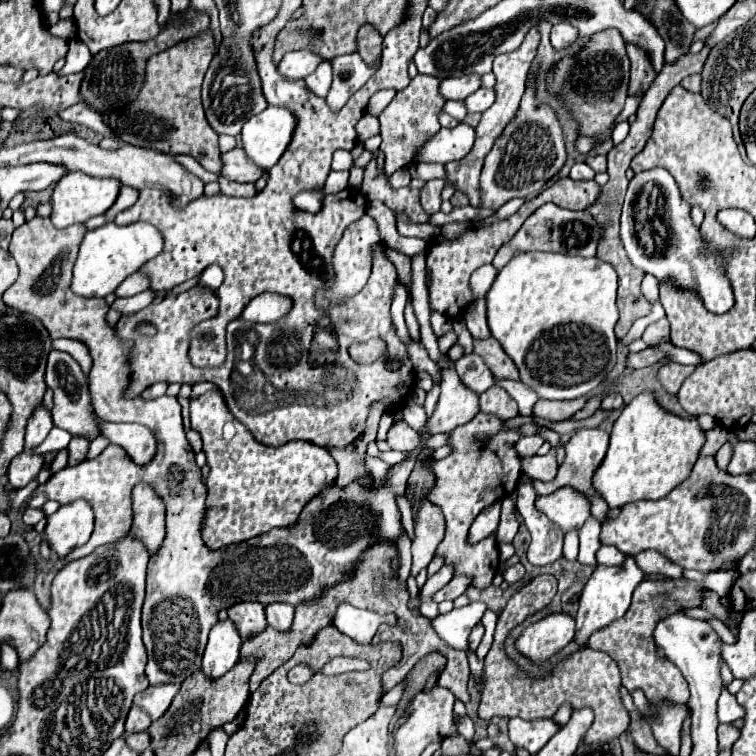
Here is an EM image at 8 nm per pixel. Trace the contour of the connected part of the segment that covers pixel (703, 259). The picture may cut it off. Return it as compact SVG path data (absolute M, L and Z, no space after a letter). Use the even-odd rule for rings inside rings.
M654 168L634 174L634 178L628 184L622 206L620 240L630 262L636 268L654 274L658 280L672 276L674 280L678 280L678 284L682 284L682 288L698 290L704 298L704 306L710 312L720 314L734 306L732 288L728 278L724 276L724 260L720 256L712 256L712 252L706 252L698 226L694 226L690 220L690 204L680 198L678 186L668 170ZM644 192L658 192L658 198L662 200L658 210L658 232L636 232L636 204L638 198L644 196Z

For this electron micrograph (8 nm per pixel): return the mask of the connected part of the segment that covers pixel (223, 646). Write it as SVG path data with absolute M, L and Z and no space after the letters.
M230 620L218 622L210 630L208 646L206 646L206 652L202 658L204 676L210 676L210 680L224 676L238 662L240 644L242 644L242 640L232 622Z

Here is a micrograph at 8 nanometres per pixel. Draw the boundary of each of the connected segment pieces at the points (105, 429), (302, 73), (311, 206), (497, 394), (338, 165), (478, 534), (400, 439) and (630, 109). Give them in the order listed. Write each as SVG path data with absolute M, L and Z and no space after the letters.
M98 418L98 426L102 436L114 444L120 444L130 456L154 456L156 452L156 440L152 432L140 424L108 422Z
M306 50L290 52L278 62L278 72L288 80L300 80L306 78L310 72L314 72L320 60L322 58L318 58L314 52L306 52Z
M302 192L294 198L296 208L308 210L308 212L318 212L322 206L322 196L316 192Z
M492 386L480 394L480 412L494 414L500 420L508 420L508 418L518 416L518 406L504 388Z
M338 150L338 152L334 152L334 158L332 158L331 163L332 170L349 170L352 165L353 160L350 158L350 152L346 152L346 150Z
M500 502L488 504L482 512L476 517L468 533L468 542L476 544L482 538L486 538L490 532L494 532L498 528L498 520L500 520Z
M398 420L390 426L386 442L390 444L392 450L412 450L420 444L420 438L416 430L412 430L404 420Z
M633 95L628 96L624 105L622 112L619 114L618 118L615 120L613 124L613 128L615 128L619 123L623 121L627 121L628 118L637 112L639 104L643 98L643 95Z

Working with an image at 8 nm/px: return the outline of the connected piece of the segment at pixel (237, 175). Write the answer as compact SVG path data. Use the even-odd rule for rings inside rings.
M232 148L230 152L220 154L222 156L222 172L220 176L226 176L228 180L234 182L256 182L264 170L250 164L250 160L244 156L242 148Z

